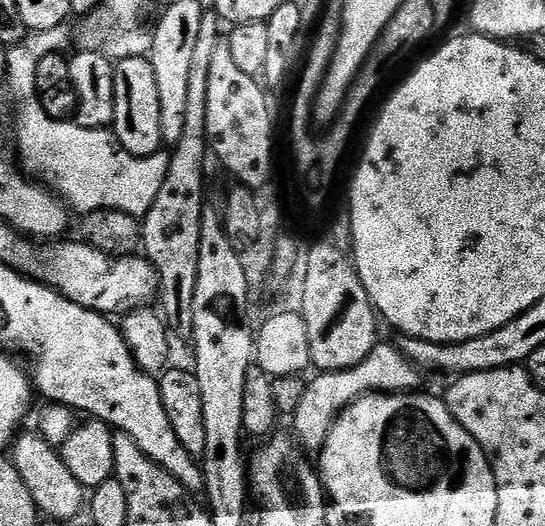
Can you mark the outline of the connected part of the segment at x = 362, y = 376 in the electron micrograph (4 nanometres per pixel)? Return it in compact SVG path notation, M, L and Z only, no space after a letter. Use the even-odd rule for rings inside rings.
M378 343L371 351L371 355L363 359L363 363L347 371L318 372L316 376L313 382L310 380L306 384L303 399L299 399L299 407L291 414L294 429L292 432L301 448L306 451L312 451L312 449L319 451L324 447L327 435L338 415L362 395L366 393L412 393L422 388L422 374L417 366L410 363L393 343L389 345Z

